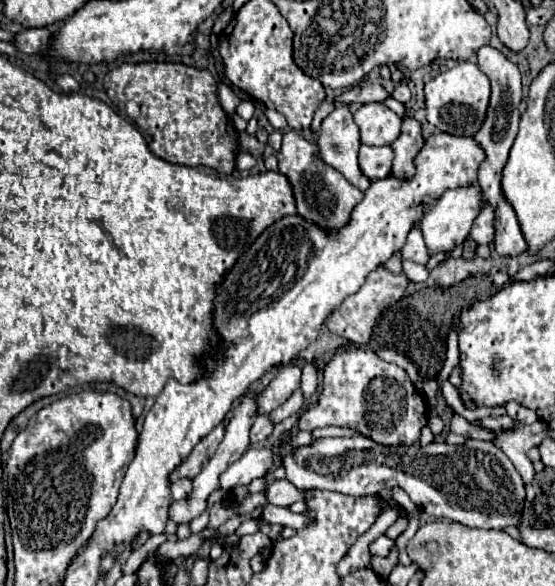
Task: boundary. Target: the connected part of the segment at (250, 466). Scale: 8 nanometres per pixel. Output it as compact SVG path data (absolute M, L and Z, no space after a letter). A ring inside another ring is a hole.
M298 431L298 435L292 437L290 443L286 443L280 449L272 447L250 447L238 461L234 461L222 475L220 475L220 487L222 489L234 489L236 485L248 485L252 479L264 477L274 461L274 455L288 455L298 445L312 443L312 435L308 431Z

